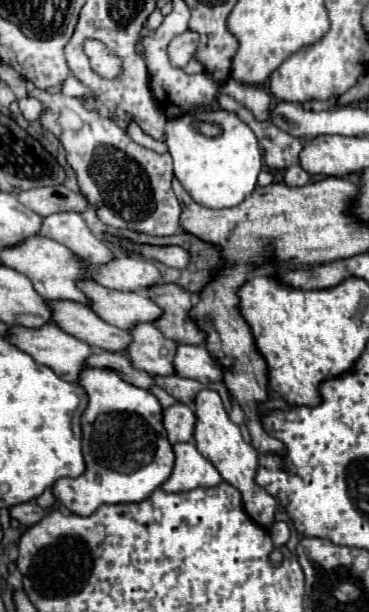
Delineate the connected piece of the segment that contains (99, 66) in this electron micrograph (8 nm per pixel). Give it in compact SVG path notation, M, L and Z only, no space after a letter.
M86 41L84 43L84 51L90 57L90 63L94 67L94 71L98 71L98 75L102 77L116 77L120 73L120 59L114 57L102 43L98 41Z

